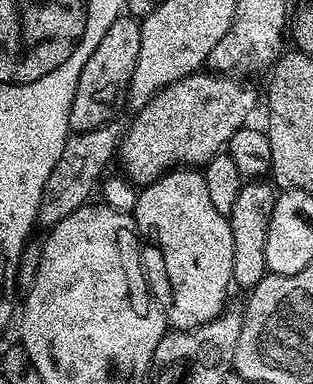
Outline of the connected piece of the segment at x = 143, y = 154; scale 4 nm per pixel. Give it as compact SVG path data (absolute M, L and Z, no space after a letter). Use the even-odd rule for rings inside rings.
M195 73L165 87L148 105L139 108L130 127L125 128L120 144L120 159L125 178L135 185L155 183L161 175L165 175L171 168L189 167L201 168L210 162L211 157L219 154L229 144L231 137L242 127L247 126L254 106L259 106L260 91L250 83L241 83L241 78L231 77L226 73Z

